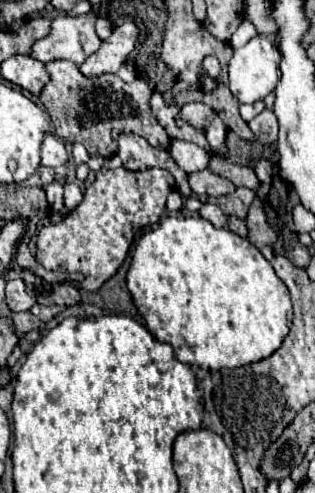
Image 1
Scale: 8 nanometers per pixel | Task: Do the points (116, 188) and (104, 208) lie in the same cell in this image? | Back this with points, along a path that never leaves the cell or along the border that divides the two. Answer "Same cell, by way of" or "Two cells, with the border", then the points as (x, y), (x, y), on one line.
Same cell, by way of (100, 206)

